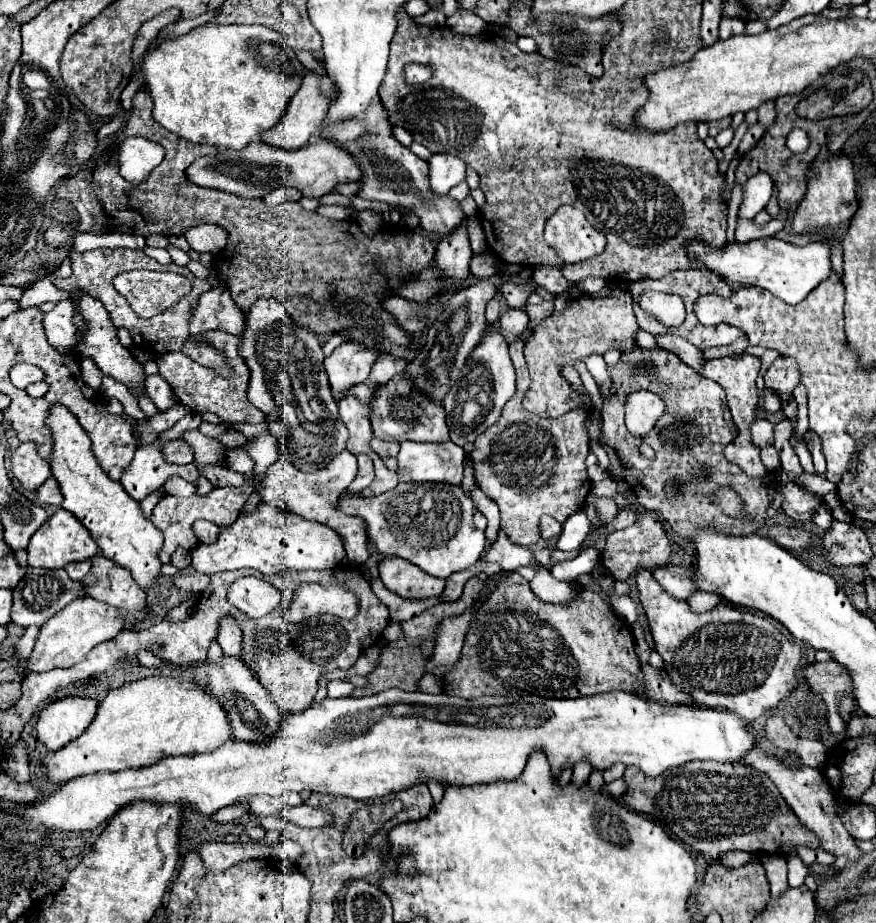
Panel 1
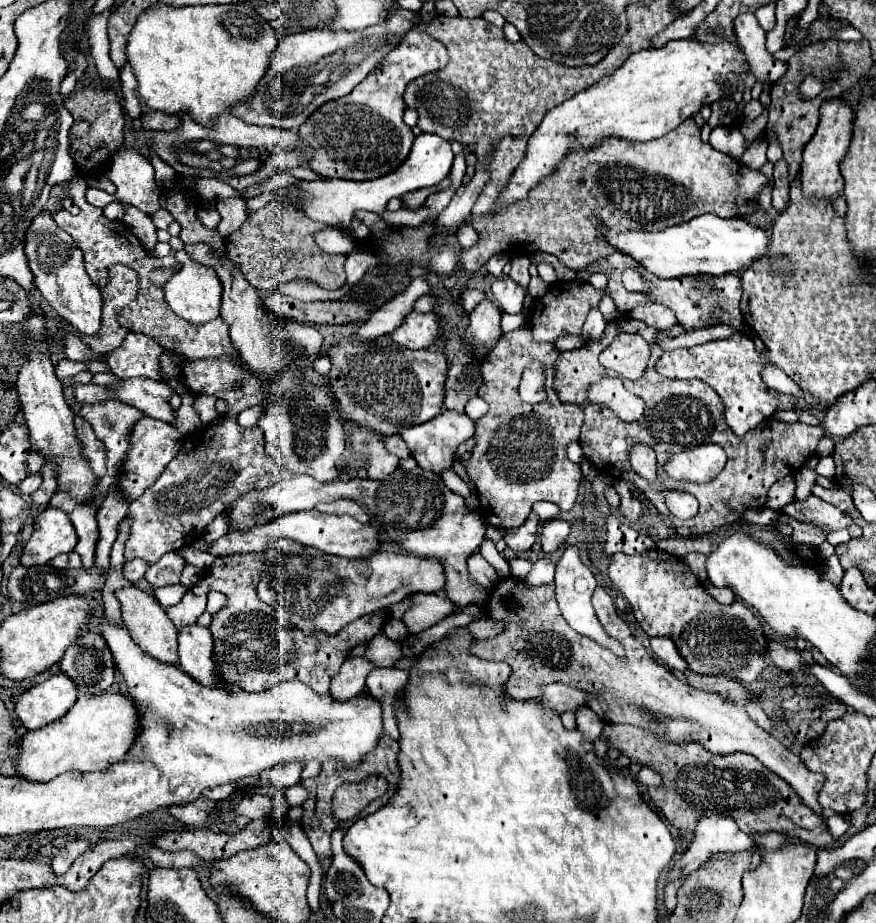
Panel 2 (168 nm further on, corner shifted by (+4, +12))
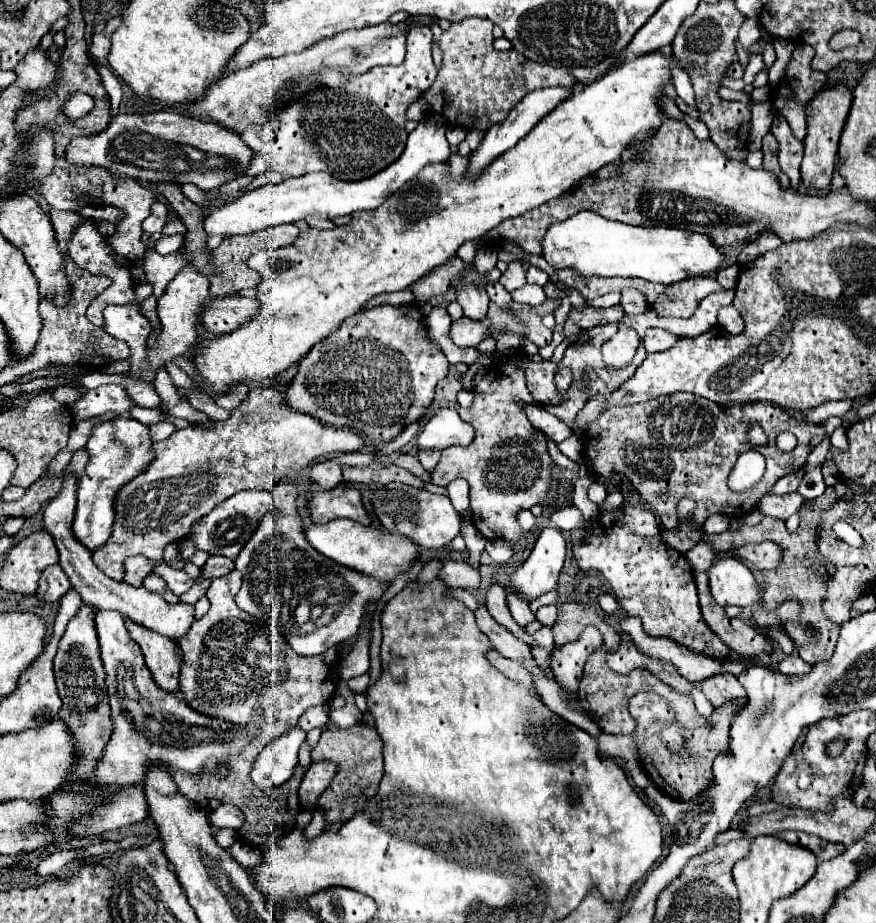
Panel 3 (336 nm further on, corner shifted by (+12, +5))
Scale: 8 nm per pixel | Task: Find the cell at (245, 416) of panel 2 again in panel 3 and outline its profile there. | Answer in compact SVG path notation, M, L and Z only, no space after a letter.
M380 305L348 317L338 331L330 333L310 349L310 353L300 361L300 369L284 393L284 403L324 425L360 431L374 443L382 445L396 439L410 423L416 423L426 415L434 401L436 385L446 377L446 373L448 361L440 349L428 341L424 331L424 315L414 305Z

